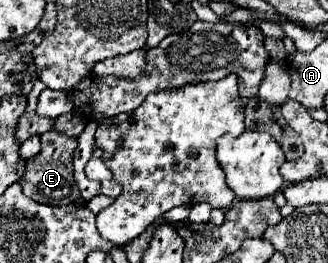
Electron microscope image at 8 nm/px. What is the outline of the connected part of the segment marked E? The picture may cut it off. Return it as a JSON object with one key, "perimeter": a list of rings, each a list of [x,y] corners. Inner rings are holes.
{"perimeter":[[[47,131],[41,135],[41,153],[27,161],[27,171],[19,185],[27,197],[39,203],[53,203],[53,205],[71,205],[81,199],[79,187],[73,179],[73,151],[77,147],[75,137],[67,137],[57,131]]]}

